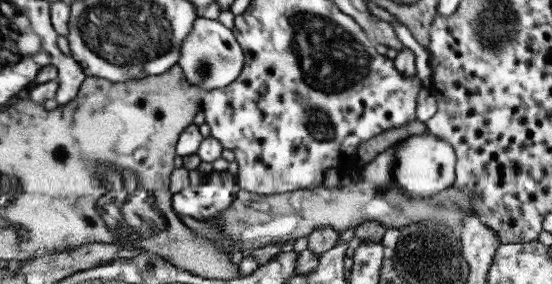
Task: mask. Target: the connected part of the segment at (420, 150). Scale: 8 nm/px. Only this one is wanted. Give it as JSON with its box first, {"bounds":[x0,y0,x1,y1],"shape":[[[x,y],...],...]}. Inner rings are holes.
{"bounds":[392,132,457,202],"shape":[[[431,132],[414,134],[404,139],[402,145],[398,148],[392,175],[394,176],[394,182],[404,190],[404,194],[415,198],[427,198],[431,202],[435,194],[439,194],[439,192],[445,193],[447,188],[453,187],[456,183],[457,161],[456,149],[448,140],[439,138]]]}

